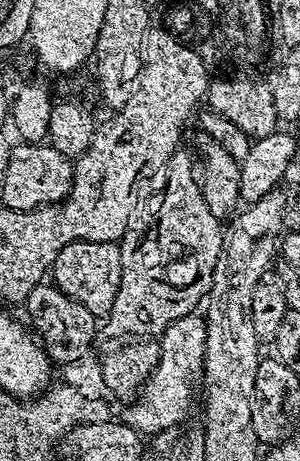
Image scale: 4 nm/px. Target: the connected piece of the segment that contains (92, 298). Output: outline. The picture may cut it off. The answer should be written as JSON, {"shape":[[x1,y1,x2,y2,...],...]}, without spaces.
{"shape":[[71,243,66,245,52,262,50,279,66,297,78,301,86,309,90,309,90,313,95,319,107,320,114,309,114,297,118,297,118,285,122,281,122,257,119,246,116,243]]}

